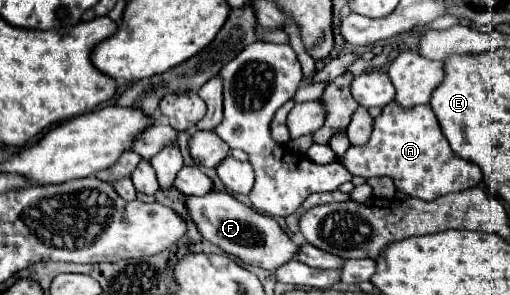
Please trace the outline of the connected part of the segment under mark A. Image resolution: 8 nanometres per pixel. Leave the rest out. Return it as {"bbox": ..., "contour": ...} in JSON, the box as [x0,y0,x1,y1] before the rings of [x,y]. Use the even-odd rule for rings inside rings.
{"bbox":[339,103,483,201],"contour":[[[393,103],[385,105],[383,113],[373,123],[371,139],[361,147],[351,145],[339,163],[351,175],[363,179],[387,175],[393,179],[397,191],[425,201],[475,187],[483,181],[481,169],[475,163],[463,161],[453,153],[431,105],[421,105],[413,111],[401,111],[401,107],[393,107]]]}

